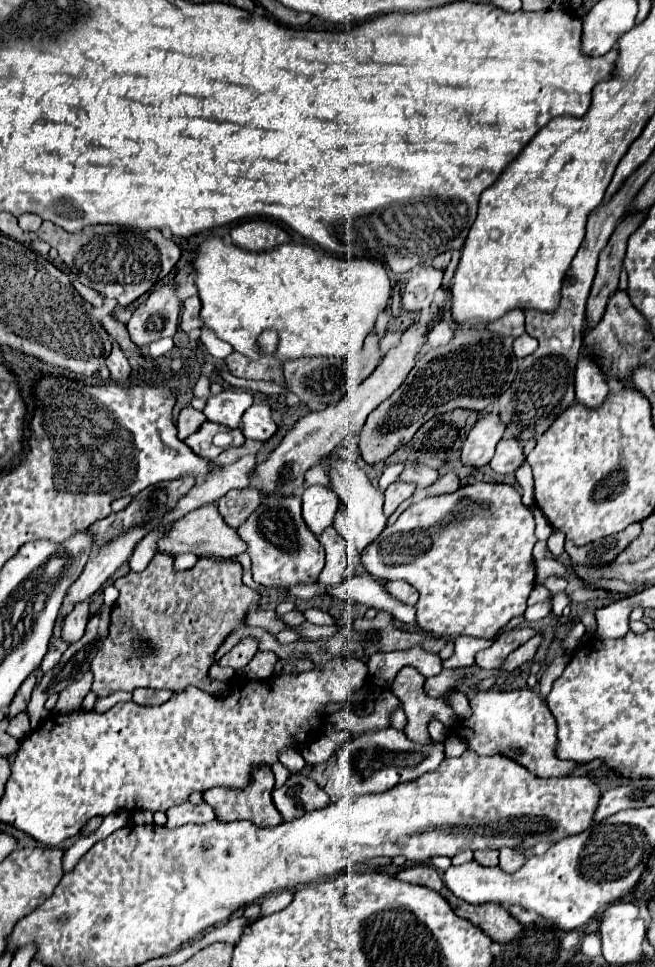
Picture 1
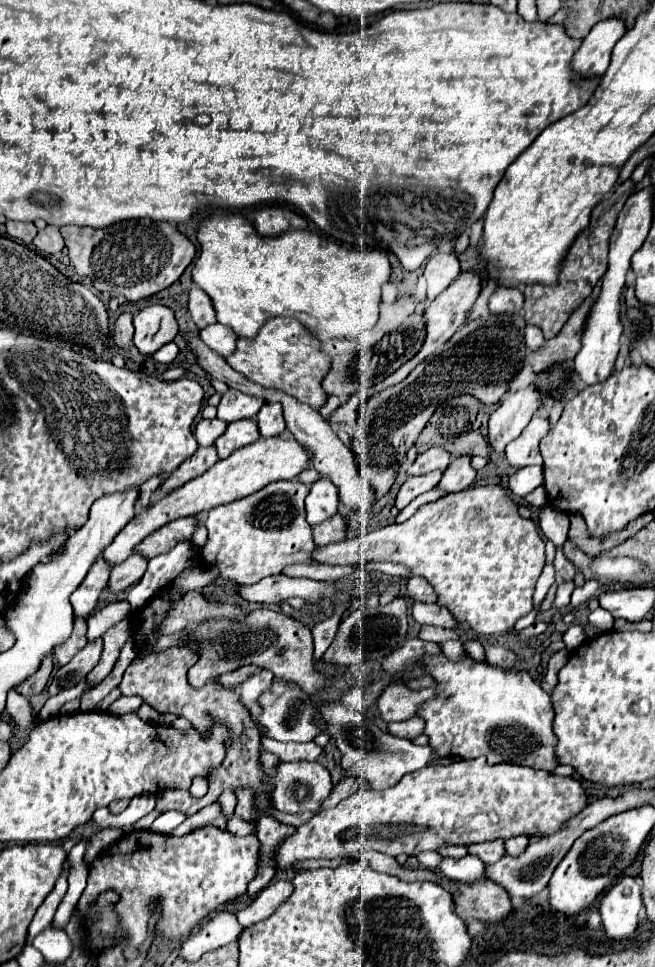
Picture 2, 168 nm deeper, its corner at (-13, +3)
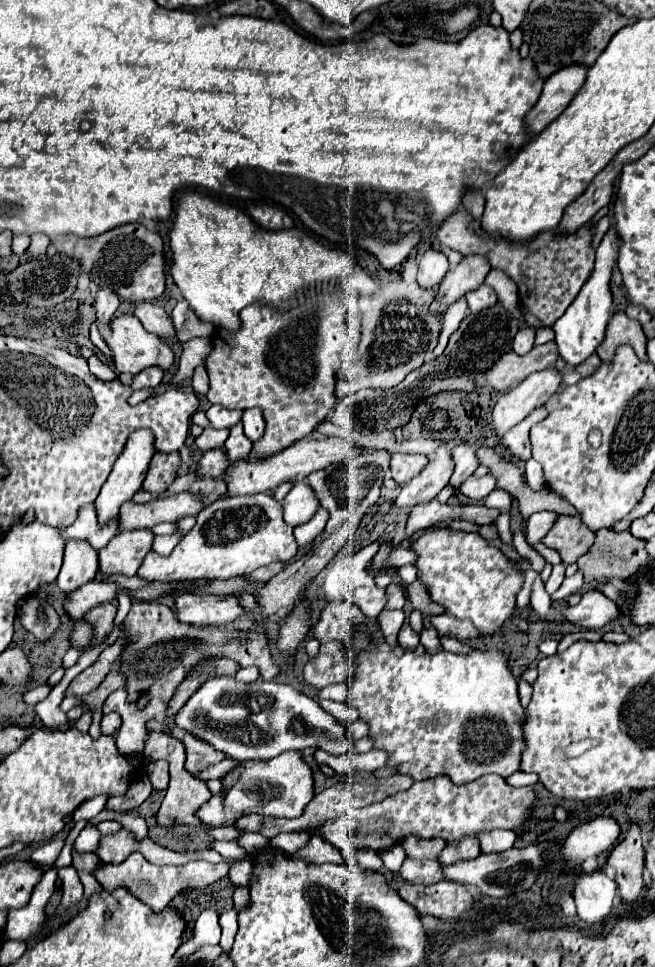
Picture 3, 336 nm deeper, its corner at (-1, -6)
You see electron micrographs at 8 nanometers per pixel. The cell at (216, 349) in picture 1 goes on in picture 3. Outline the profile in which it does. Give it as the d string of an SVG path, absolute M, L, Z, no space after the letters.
M195 337L185 343L185 351L181 353L177 372L173 375L171 383L177 385L185 379L192 378L197 365L203 365L207 355L211 353L211 337Z

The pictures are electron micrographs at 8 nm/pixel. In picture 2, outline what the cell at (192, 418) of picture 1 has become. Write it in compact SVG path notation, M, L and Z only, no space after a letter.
M215 418L215 420L201 420L195 428L195 438L199 442L199 446L211 446L215 442L215 438L219 438L223 434L223 430L227 428L227 422Z

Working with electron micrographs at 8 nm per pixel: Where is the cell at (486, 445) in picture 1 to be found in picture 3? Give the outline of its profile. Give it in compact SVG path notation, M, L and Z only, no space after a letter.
M555 369L529 375L523 383L501 395L493 409L493 429L503 437L511 427L521 423L531 411L543 407L559 389L561 375Z

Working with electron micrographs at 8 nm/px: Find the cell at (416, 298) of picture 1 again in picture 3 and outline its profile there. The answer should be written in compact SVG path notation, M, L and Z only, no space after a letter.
M425 251L421 263L419 263L419 273L417 273L417 283L423 289L439 287L447 273L447 257L441 251Z

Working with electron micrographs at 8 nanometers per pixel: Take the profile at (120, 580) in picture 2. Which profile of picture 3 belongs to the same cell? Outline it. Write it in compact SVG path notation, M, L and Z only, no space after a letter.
M91 581L67 597L65 609L73 621L79 621L89 609L115 601L117 589L119 585L113 581Z

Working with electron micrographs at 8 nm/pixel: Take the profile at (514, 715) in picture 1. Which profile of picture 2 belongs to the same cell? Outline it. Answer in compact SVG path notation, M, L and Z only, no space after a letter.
M443 654L423 656L417 660L421 668L437 682L435 696L425 700L417 708L417 716L425 720L423 734L429 738L429 746L439 754L439 758L459 756L459 758L477 758L485 756L487 764L511 762L519 766L531 766L539 770L553 770L557 766L555 760L555 734L553 734L553 706L549 694L535 682L527 672L503 670L497 666L489 666L487 662L475 662L473 658L463 660L447 660Z

